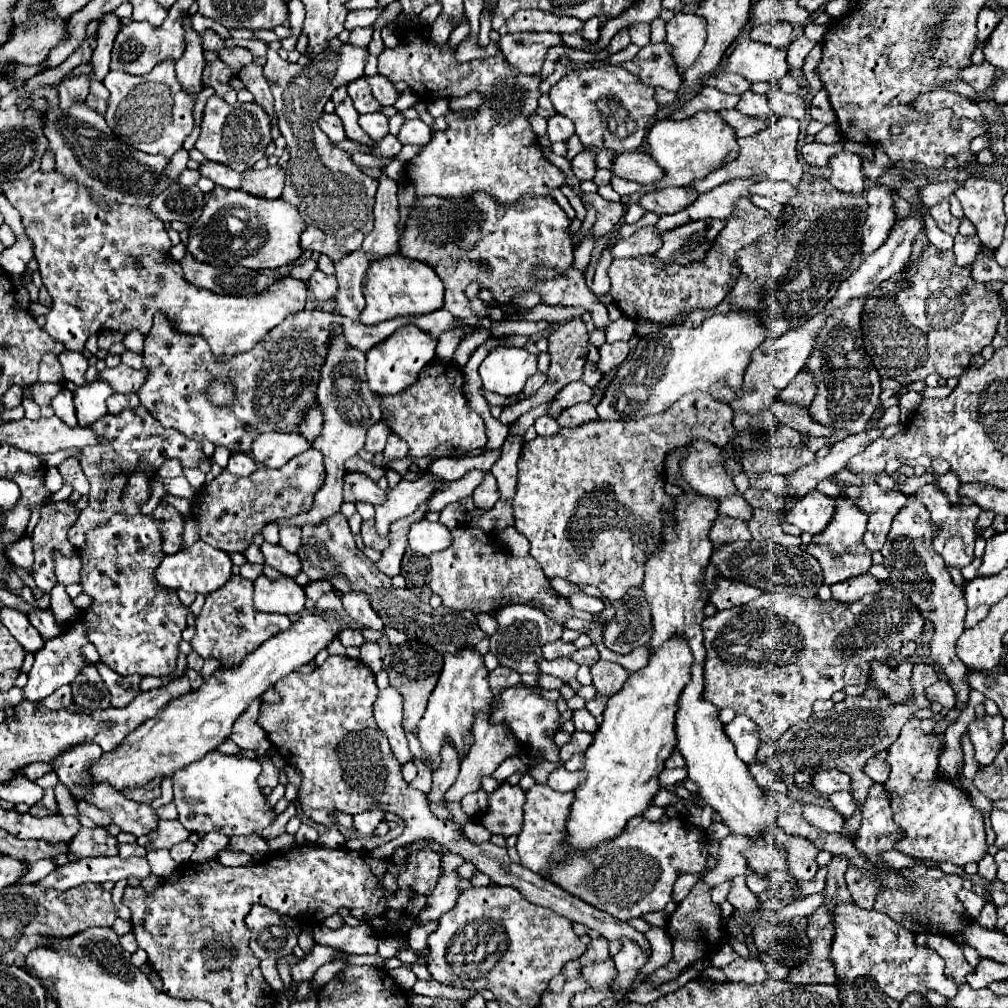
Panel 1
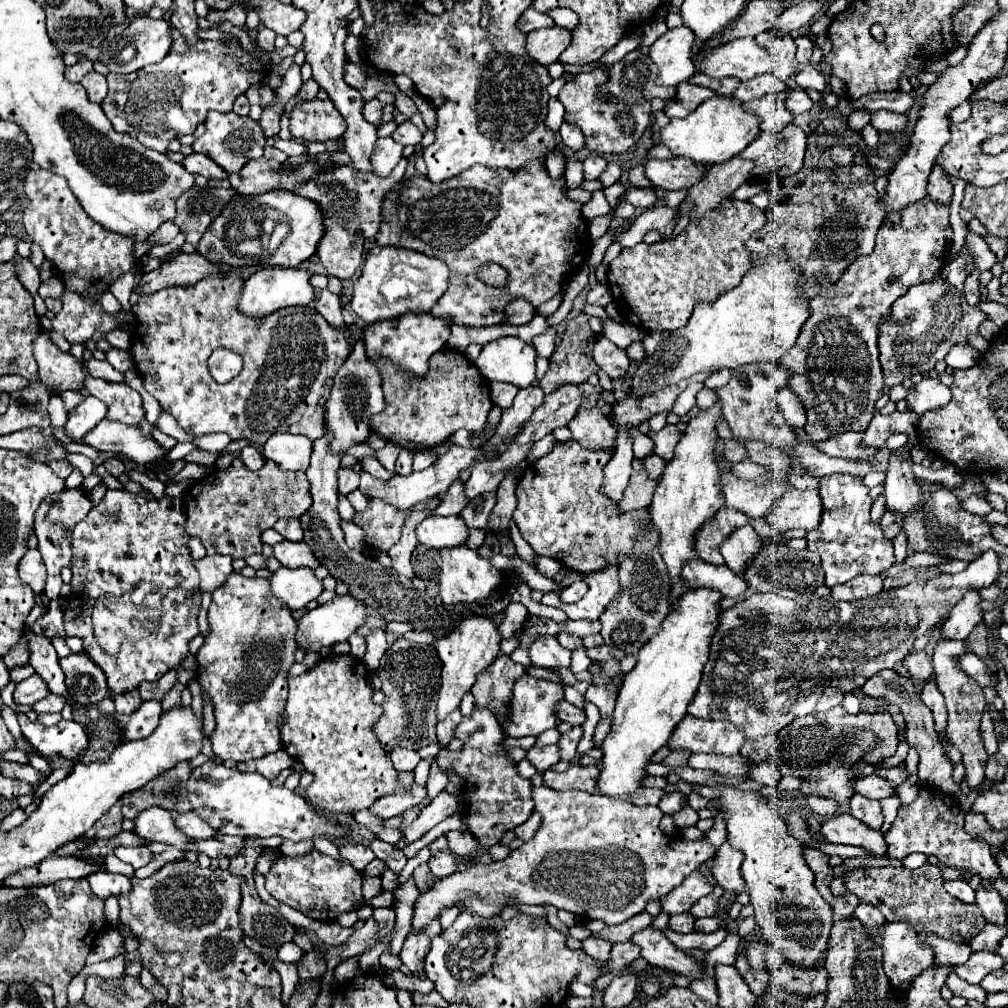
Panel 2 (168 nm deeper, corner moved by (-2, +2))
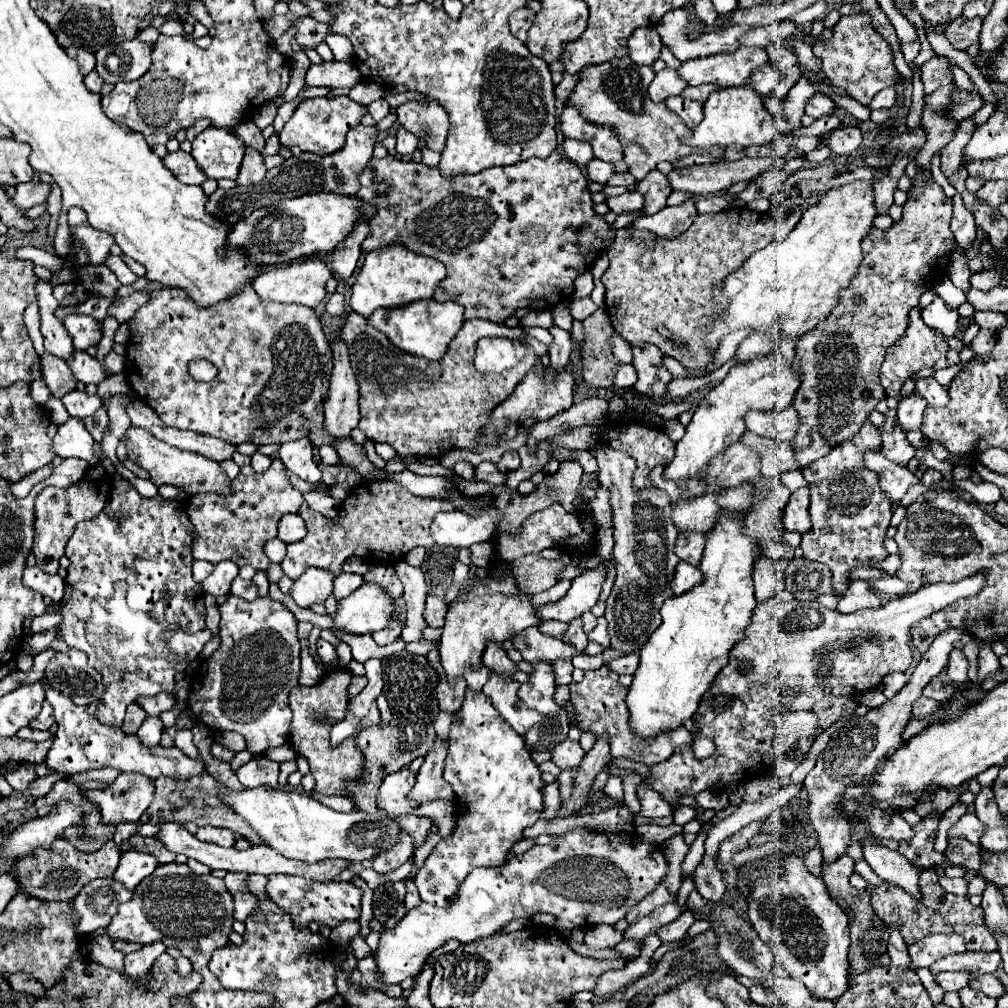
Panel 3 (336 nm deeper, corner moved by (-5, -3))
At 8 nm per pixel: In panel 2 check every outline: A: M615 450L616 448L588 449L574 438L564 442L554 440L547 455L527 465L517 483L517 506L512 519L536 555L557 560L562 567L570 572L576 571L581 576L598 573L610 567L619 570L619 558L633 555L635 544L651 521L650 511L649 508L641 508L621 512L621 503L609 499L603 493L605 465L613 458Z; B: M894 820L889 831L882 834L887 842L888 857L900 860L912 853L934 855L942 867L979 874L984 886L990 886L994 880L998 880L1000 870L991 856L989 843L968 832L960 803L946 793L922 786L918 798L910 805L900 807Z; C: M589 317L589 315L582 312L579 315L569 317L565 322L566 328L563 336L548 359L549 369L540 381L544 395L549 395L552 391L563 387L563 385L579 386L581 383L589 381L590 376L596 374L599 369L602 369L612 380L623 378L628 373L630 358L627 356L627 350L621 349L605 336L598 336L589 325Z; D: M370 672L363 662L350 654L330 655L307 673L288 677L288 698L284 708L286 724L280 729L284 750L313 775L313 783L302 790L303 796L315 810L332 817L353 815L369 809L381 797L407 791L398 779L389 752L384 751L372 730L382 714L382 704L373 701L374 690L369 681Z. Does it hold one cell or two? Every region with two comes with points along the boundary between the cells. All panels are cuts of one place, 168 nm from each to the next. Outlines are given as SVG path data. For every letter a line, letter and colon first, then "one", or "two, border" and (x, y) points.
A: one
B: one
C: two, border (598, 336), (592, 347), (591, 354), (592, 359), (600, 368)
D: one

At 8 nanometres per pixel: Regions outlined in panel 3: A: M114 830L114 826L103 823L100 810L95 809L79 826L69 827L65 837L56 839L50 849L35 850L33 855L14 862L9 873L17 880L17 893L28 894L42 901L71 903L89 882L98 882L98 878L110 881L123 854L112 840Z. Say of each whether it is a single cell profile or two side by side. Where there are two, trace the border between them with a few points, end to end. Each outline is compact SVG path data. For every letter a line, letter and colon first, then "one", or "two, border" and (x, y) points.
A: two, border (64, 837), (76, 848), (87, 852), (97, 849), (108, 839), (111, 839)

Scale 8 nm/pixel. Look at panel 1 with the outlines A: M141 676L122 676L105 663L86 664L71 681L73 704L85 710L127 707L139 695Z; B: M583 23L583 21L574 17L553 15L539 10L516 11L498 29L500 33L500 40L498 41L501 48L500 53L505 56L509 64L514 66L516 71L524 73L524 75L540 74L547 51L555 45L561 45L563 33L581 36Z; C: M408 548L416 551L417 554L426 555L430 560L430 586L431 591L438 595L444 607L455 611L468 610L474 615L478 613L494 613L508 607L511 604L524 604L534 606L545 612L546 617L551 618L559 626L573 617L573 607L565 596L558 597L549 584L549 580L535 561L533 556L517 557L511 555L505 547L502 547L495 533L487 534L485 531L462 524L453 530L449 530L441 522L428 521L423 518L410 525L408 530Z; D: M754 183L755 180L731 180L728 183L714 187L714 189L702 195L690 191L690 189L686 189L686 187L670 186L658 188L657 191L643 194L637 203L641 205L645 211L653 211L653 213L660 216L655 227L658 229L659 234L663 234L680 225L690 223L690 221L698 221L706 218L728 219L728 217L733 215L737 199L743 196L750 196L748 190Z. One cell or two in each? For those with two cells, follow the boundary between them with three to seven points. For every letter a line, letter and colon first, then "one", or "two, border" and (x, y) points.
A: two, border (94, 664), (108, 691), (111, 705)
B: two, border (560, 35), (550, 31), (522, 30), (508, 32), (500, 36)
C: two, border (450, 530), (450, 545), (428, 556)
D: two, border (698, 194), (682, 208), (660, 216)

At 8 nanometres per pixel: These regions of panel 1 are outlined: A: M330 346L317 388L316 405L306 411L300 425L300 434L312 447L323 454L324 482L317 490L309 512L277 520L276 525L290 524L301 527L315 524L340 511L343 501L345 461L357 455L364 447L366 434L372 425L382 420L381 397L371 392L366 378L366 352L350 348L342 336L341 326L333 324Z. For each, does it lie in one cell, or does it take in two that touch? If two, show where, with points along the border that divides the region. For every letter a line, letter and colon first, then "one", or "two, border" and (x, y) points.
A: two, border (316, 403), (322, 416), (322, 424), (312, 444)

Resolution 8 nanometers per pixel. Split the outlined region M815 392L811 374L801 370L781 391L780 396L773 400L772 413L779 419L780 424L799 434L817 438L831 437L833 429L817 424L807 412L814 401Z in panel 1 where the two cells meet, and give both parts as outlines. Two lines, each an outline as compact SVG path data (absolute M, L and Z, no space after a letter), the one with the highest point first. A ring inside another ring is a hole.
M801 370L781 391L778 398L786 404L792 404L795 407L802 408L803 411L807 411L811 402L814 401L815 392L811 374Z
M779 398L773 400L772 413L779 419L780 424L786 425L787 428L799 434L806 434L807 437L812 435L812 437L824 438L833 435L833 429L830 426L817 424L807 411L792 404L786 404Z

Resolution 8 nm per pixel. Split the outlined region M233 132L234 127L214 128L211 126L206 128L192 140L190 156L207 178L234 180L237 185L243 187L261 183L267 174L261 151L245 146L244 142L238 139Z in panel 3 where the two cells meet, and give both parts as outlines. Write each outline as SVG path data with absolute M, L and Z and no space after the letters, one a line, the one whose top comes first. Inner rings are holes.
M206 128L192 140L190 156L207 178L236 180L246 147L232 128Z
M246 147L244 151L244 159L240 165L240 171L235 180L237 185L250 186L252 184L261 183L267 174L261 151L254 148Z

